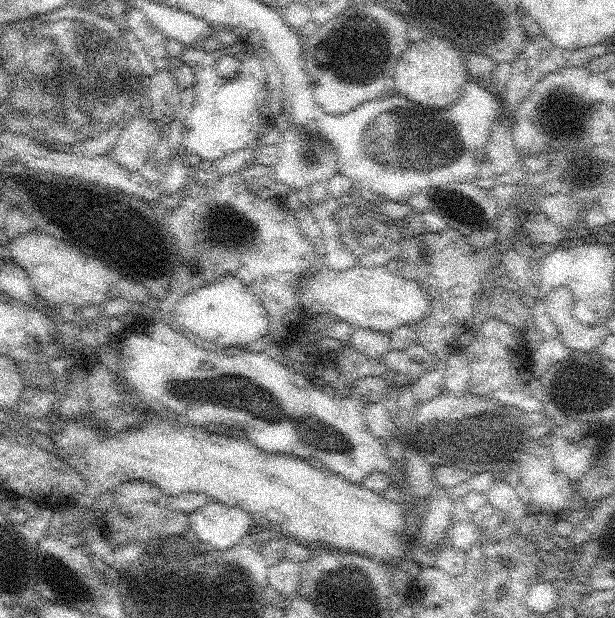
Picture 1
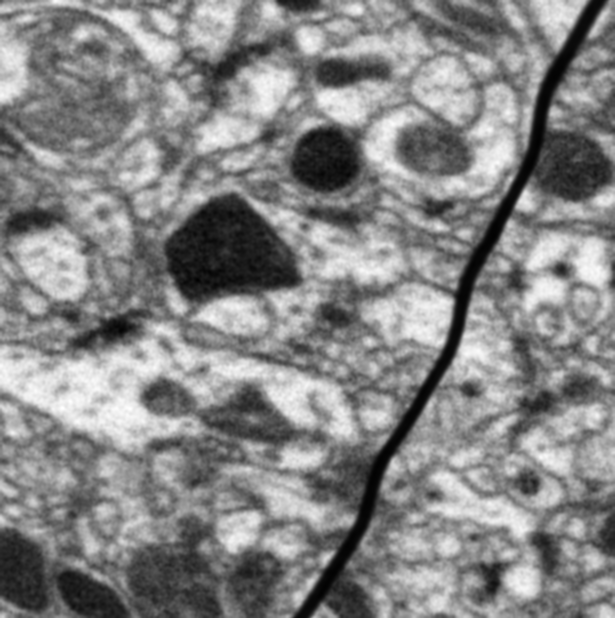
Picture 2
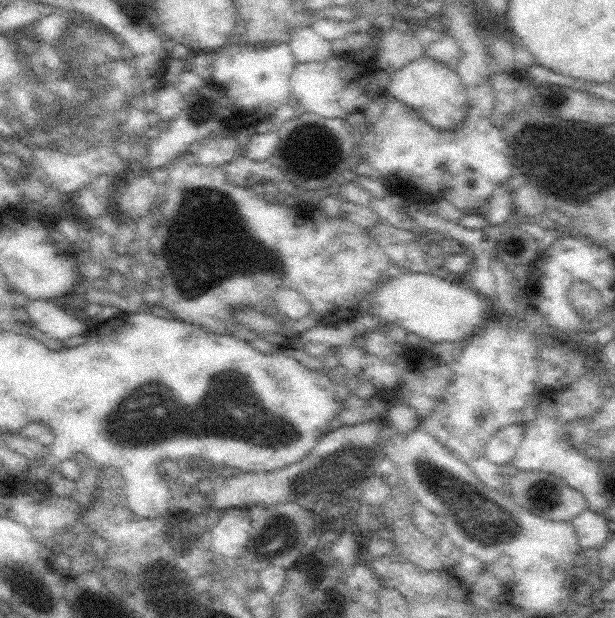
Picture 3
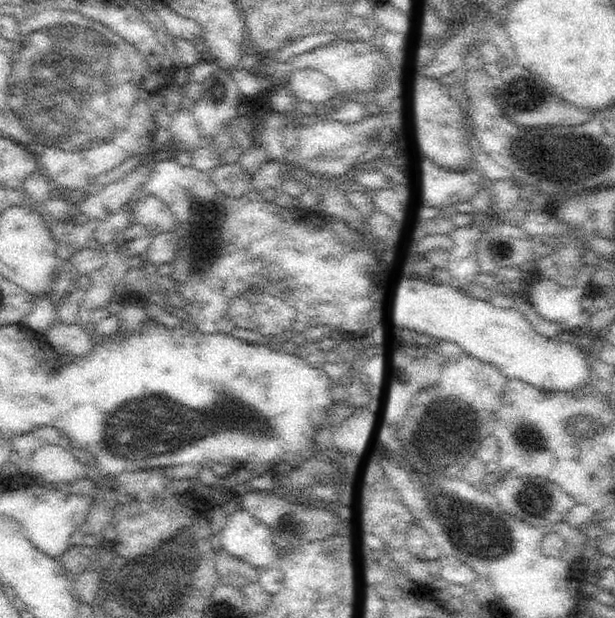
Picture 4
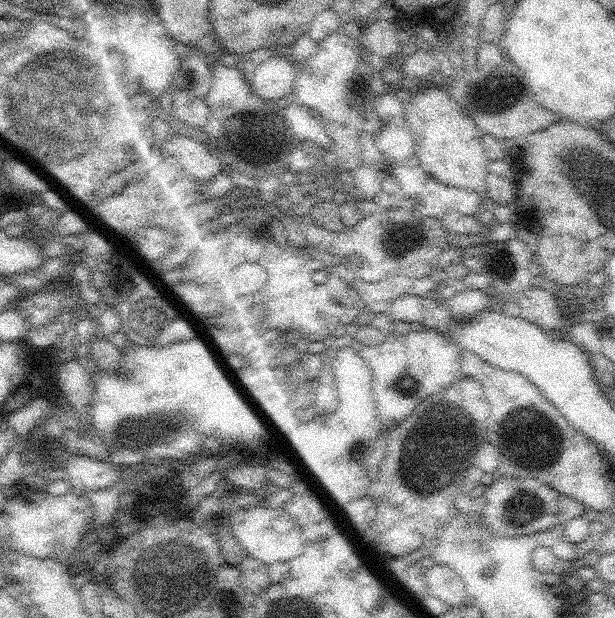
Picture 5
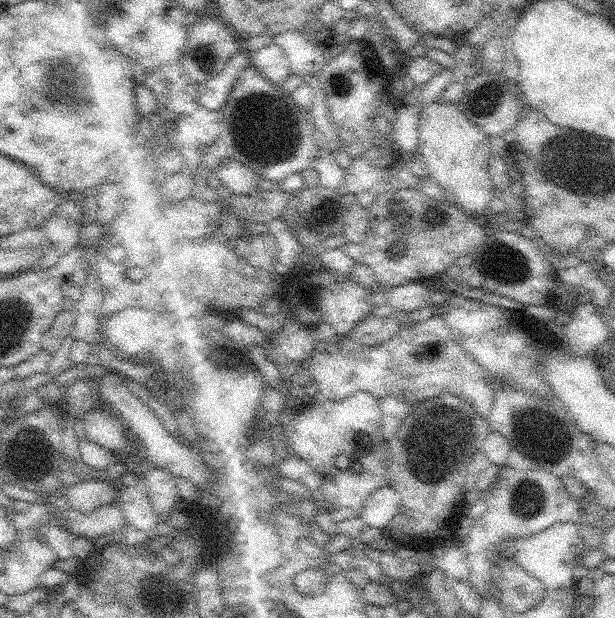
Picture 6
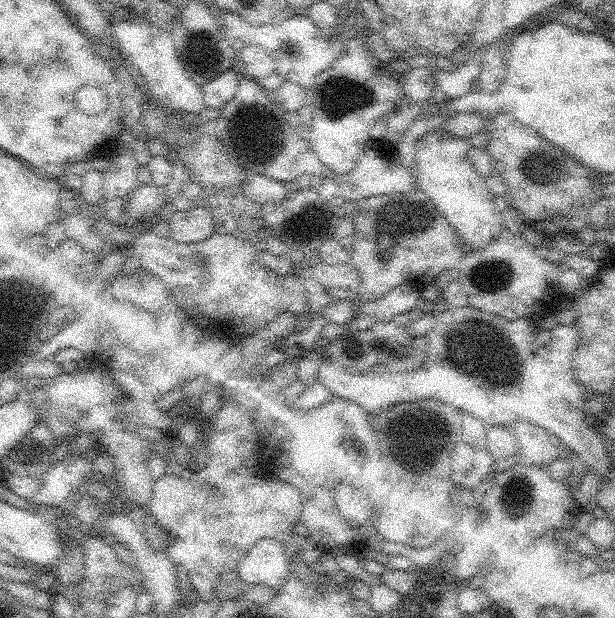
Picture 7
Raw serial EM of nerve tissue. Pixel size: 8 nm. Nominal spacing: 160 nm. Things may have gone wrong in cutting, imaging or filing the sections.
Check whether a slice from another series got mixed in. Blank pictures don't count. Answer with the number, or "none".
none

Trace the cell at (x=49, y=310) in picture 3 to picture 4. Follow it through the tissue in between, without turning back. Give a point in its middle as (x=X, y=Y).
(x=67, y=340)

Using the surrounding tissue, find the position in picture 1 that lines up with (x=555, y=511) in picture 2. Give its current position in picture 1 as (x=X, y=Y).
(x=569, y=517)

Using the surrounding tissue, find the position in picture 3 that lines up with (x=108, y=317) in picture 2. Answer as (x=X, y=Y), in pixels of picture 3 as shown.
(x=103, y=315)

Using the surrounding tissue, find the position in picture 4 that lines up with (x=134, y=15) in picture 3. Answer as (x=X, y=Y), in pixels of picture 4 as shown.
(x=141, y=16)

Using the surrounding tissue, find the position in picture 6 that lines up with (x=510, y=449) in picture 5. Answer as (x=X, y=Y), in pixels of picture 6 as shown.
(x=519, y=443)

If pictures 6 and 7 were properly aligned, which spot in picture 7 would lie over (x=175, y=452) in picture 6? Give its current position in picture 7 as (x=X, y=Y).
(x=178, y=449)

